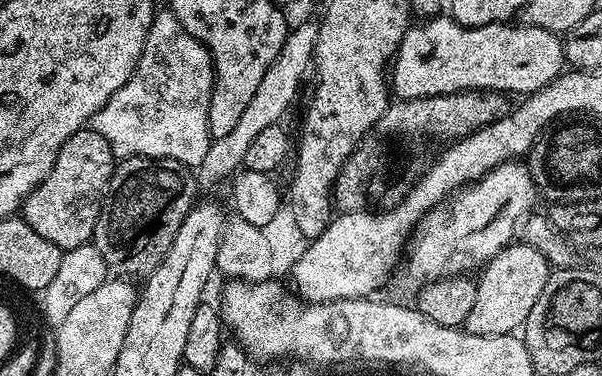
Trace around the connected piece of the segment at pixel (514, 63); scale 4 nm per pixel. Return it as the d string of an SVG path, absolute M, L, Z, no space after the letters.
M450 16L428 17L422 24L408 25L389 67L389 90L396 99L432 98L458 90L498 90L526 96L564 73L560 39L540 27L501 22L465 27Z

